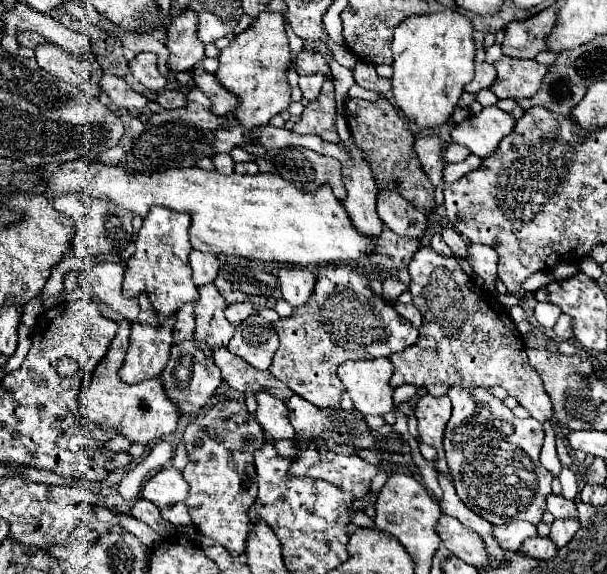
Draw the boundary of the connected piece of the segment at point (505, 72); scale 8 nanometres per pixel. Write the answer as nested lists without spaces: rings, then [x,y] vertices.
[[[502,56],[494,62],[498,72],[490,90],[498,98],[528,98],[538,92],[542,84],[542,76],[546,76],[546,66],[538,64],[536,60],[516,60],[510,56]]]

